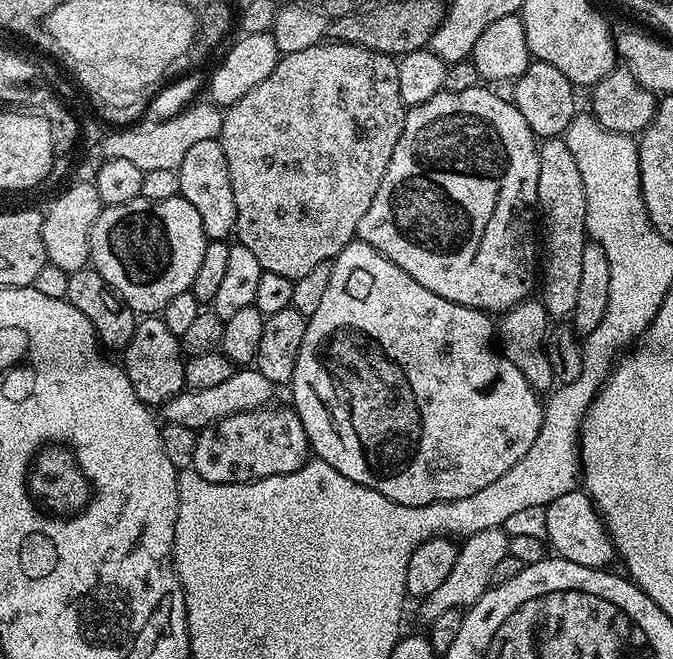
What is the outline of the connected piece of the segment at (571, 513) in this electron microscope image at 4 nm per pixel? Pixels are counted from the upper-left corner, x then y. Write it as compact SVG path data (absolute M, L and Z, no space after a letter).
M573 490L554 498L542 512L544 515L544 532L547 543L557 557L570 562L578 562L578 566L607 569L613 559L617 559L616 543L604 525L604 517L596 511L595 504L583 490Z

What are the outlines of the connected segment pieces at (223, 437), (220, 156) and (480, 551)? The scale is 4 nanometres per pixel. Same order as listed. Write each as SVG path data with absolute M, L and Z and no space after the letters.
M276 407L251 408L199 429L191 471L206 478L206 482L219 484L245 484L274 474L297 472L310 459L308 435L295 408Z
M219 139L198 142L182 158L179 166L180 195L202 218L202 230L208 240L228 240L236 231L234 190L230 186L230 170L226 166L226 150Z
M504 528L482 530L478 534L467 537L457 547L454 567L450 569L446 582L442 582L442 586L438 586L438 590L434 590L434 594L425 596L419 601L420 616L424 622L431 622L434 618L438 618L438 614L446 614L446 610L455 608L467 610L480 601L482 594L487 592L492 584L490 574L494 570L494 565L502 562L502 558L509 556L510 536L509 533L506 533Z

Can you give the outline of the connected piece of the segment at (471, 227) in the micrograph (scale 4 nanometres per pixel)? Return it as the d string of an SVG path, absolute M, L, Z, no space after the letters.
M477 86L470 90L458 90L457 92L439 92L434 98L430 98L426 102L422 102L418 106L408 108L404 125L402 126L402 134L398 138L398 146L394 146L394 154L390 154L390 166L386 166L386 174L382 178L382 182L378 186L378 194L374 194L374 202L370 202L370 210L366 210L366 214L362 214L362 222L358 222L357 237L366 242L370 246L374 246L374 250L378 250L386 258L390 258L390 262L394 262L394 266L398 266L402 270L406 270L406 274L410 274L410 278L414 278L414 282L418 282L422 286L426 286L426 290L432 290L434 294L438 294L438 298L446 298L455 304L462 306L470 306L477 308L479 312L487 312L489 314L503 314L518 306L520 303L527 301L532 292L535 293L538 288L538 138L530 130L530 126L526 126L526 118L522 118L522 114L515 106L511 99L503 100L496 92L491 92L491 87Z

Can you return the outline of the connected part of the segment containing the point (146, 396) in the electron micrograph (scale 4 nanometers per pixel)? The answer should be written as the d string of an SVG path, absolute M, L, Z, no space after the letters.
M148 314L137 319L134 338L122 349L122 367L126 378L130 378L130 386L134 386L134 394L143 404L162 406L170 398L185 391L184 361L185 352L181 348L181 337L170 334L166 322L156 314Z

